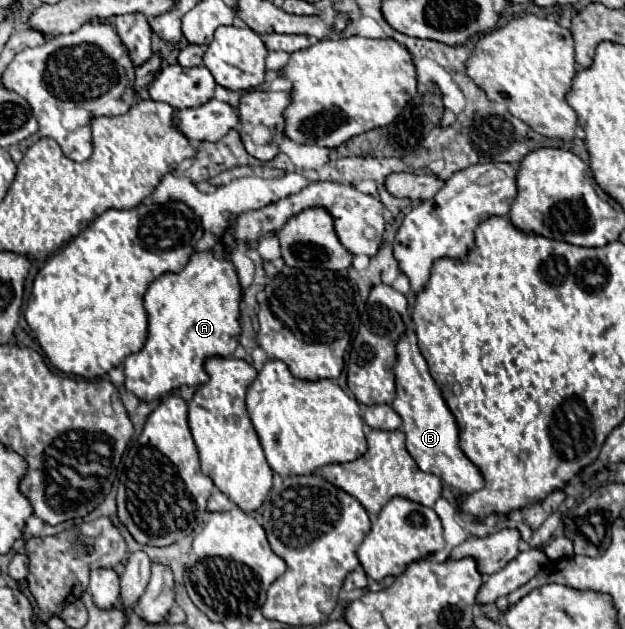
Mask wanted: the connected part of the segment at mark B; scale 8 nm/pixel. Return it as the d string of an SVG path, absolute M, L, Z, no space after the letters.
M409 328L397 344L397 364L393 372L397 378L397 398L393 402L393 408L403 418L407 450L415 458L417 466L423 472L439 476L455 494L471 494L475 490L481 490L485 480L479 468L459 448L459 430L455 416L447 408L439 386L429 374L427 362L417 348L417 338L413 328Z

